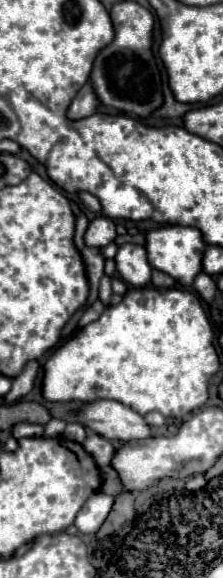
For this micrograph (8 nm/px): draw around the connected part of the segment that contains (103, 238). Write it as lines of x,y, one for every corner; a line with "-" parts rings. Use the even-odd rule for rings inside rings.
99,216
99,218
95,218
91,224
89,224
89,228
87,228
87,232
85,232
85,244
87,246
99,246
99,248
103,248
103,246
107,246
109,242
113,242
115,240
115,224
113,224
113,220
111,218
107,218
107,216

